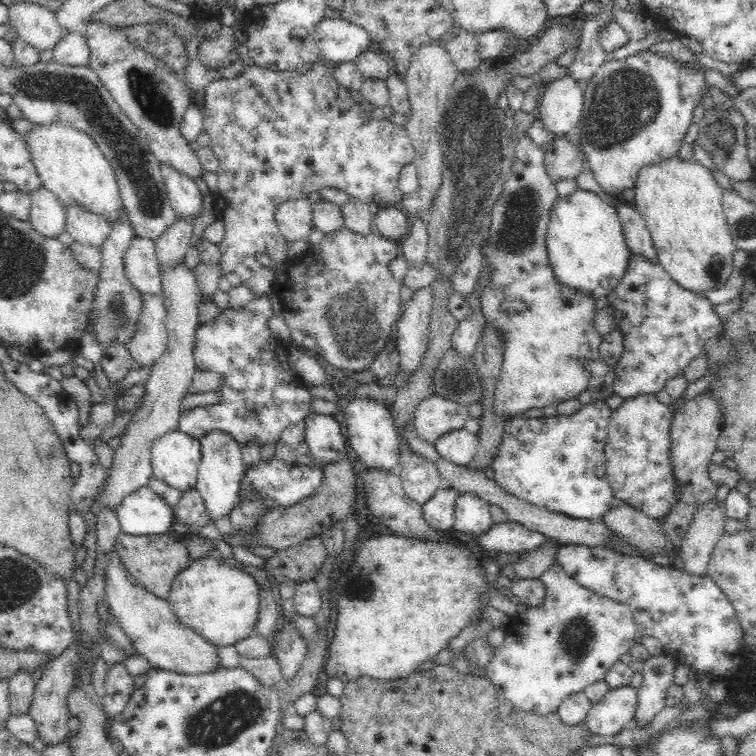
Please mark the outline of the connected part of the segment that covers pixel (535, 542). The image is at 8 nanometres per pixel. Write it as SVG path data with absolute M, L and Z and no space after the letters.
M508 520L492 524L492 528L488 528L488 533L476 539L476 542L482 547L485 554L488 551L495 551L498 554L509 556L513 553L518 554L519 551L537 550L545 546L549 538L544 534L524 528L520 523Z

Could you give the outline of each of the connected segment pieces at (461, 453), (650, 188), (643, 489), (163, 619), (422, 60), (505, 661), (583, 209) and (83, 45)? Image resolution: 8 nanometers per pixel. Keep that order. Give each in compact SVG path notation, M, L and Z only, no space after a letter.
M464 428L455 429L438 438L435 448L441 457L458 466L468 466L478 452L479 439Z
M679 155L671 156L663 161L641 166L633 187L635 201L632 206L645 220L656 247L657 262L664 267L670 278L696 294L702 294L716 285L723 285L734 268L732 254L737 248L723 212L722 186L716 182L712 171L698 161L684 160Z
M642 394L637 398L626 399L621 406L611 413L611 420L608 426L607 442L604 448L606 457L606 475L613 490L616 501L629 504L650 518L662 520L672 511L672 506L676 504L676 498L680 484L673 474L671 458L668 457L671 446L670 428L674 419L674 411L656 399L656 395Z
M116 548L115 552L108 555L106 588L104 588L104 592L106 593L106 600L109 604L110 612L114 613L118 625L122 627L124 634L130 638L130 642L134 645L137 654L144 656L151 666L154 666L156 669L174 671L178 674L202 674L204 672L214 672L214 670L218 670L218 668L221 667L218 647L208 642L194 629L184 626L176 614L174 614L170 603L166 599L149 593L126 568L124 568L118 553L116 553Z
M438 41L424 44L416 51L411 57L407 74L402 77L407 86L411 106L403 127L415 150L413 163L416 165L419 180L418 188L414 192L403 195L398 204L410 220L428 217L428 213L434 205L434 196L436 196L442 180L442 149L440 149L438 127L444 118L453 83L460 79L460 73L454 67L448 51Z
M557 560L539 579L546 591L544 602L528 607L526 612L517 613L511 618L507 627L509 642L495 648L494 658L486 666L485 673L492 685L516 708L526 713L545 715L556 713L567 695L583 691L594 682L603 680L612 665L629 652L638 634L634 615L627 604L600 596L578 584L566 574Z
M580 188L568 196L557 198L547 224L546 246L549 263L556 275L556 280L596 299L600 296L607 297L609 292L612 292L616 285L620 284L620 279L628 268L629 258L632 254L626 244L624 229L618 220L618 215L611 200L603 194Z
M82 30L67 31L53 52L53 61L60 65L89 67L90 49Z

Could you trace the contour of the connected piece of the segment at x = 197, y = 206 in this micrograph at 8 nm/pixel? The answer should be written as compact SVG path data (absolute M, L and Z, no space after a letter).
M160 162L160 172L169 202L178 218L195 222L202 213L203 198L194 179L163 162Z

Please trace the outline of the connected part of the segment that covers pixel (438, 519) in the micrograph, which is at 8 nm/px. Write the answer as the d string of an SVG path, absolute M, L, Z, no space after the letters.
M442 486L422 504L422 515L430 527L445 531L453 528L454 506L459 493L450 486Z

